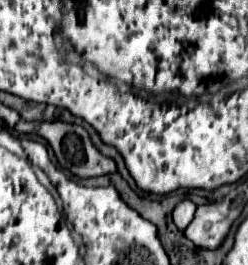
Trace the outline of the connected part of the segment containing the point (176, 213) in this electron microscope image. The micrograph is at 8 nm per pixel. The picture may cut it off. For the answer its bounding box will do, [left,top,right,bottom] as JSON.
[173,200,195,232]

